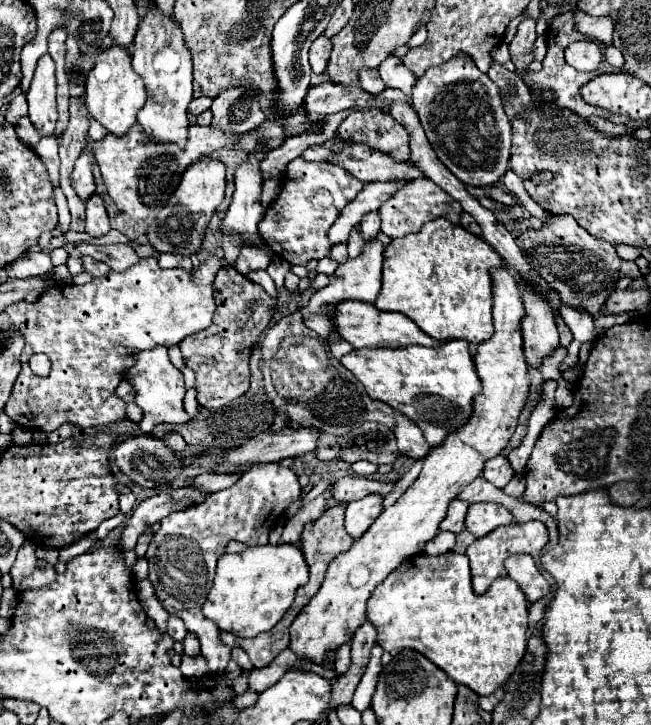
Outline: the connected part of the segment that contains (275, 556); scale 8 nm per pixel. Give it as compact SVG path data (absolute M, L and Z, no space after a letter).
M260 545L260 547L246 547L242 553L224 553L218 559L214 585L208 593L208 599L202 607L204 617L214 621L222 631L234 633L242 639L252 639L264 631L270 631L282 615L292 607L296 589L308 583L308 565L302 557L302 551L296 545Z

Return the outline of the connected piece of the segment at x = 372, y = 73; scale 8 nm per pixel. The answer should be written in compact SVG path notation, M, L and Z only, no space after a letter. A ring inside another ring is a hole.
M362 69L362 73L360 73L360 87L366 93L380 95L384 91L384 83L382 83L382 79L378 75L378 69Z

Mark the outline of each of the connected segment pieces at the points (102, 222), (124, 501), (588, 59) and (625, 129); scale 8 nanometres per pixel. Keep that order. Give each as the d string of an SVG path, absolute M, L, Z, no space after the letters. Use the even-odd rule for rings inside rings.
M92 195L86 201L86 233L92 237L102 237L110 231L110 221L100 195Z
M118 481L118 485L116 485L116 489L120 491L120 511L128 517L128 515L134 511L134 503L136 503L136 499L134 499L132 491L130 491L126 485L122 485L120 481Z
M584 39L578 43L570 43L566 47L566 61L578 71L594 71L602 61L602 53L596 41Z
M590 117L588 119L590 125L606 135L622 135L622 133L634 133L634 127L628 127L628 125L616 125L604 117Z

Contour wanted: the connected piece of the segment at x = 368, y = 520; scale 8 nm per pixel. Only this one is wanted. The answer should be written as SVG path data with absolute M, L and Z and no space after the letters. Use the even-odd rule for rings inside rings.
M368 495L362 497L358 501L350 501L348 509L346 509L346 521L344 527L346 531L358 539L362 537L362 533L376 521L376 517L382 513L382 497L376 495Z

